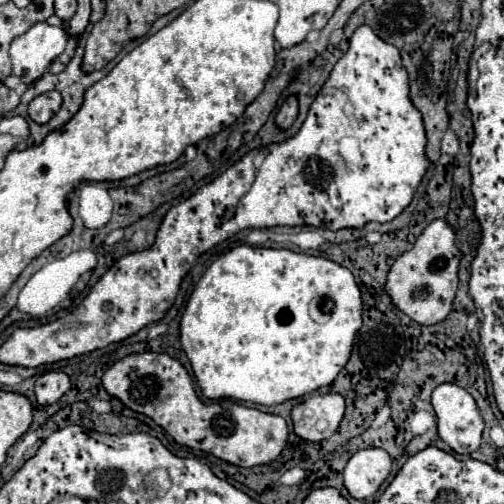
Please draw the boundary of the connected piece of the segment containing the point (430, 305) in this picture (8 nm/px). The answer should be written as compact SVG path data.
M432 221L416 239L410 251L396 257L388 271L386 293L390 295L392 303L406 313L412 321L420 325L434 325L446 319L452 309L452 301L456 295L458 285L458 265L462 253L456 247L456 235L452 227L444 221Z

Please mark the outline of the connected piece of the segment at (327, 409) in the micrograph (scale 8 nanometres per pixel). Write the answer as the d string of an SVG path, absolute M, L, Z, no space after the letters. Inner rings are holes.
M338 393L314 395L292 409L294 433L304 441L328 439L344 415L344 397Z

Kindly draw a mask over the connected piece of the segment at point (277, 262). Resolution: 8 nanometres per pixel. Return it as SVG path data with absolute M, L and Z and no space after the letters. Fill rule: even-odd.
M238 245L230 251L226 251L224 255L220 255L206 269L202 279L196 283L196 287L194 287L194 291L186 303L184 315L180 319L180 343L182 343L182 349L184 349L184 353L192 365L196 383L198 383L204 397L208 397L208 399L238 399L238 401L258 403L258 405L278 405L312 393L324 385L330 385L336 379L336 375L344 369L344 365L350 357L350 351L352 351L352 341L354 341L360 325L362 325L362 297L360 297L360 289L354 281L354 275L346 267L342 267L334 261L322 259L322 257L312 257L306 253L294 253L288 249L266 249L266 247ZM314 299L330 299L332 301L332 309L328 313L324 313L324 321L314 321L310 317L308 305Z

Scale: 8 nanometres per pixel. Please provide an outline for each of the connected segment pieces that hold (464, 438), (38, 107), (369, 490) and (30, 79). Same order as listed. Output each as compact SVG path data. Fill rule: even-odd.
M442 383L432 391L432 407L436 411L438 419L438 435L442 441L446 441L458 455L468 455L480 447L484 421L478 413L478 407L468 391L454 383Z
M44 93L44 95L38 95L36 99L30 101L28 105L28 115L32 121L36 121L38 125L44 125L48 123L54 113L60 109L60 93Z
M362 449L350 457L344 469L344 487L354 499L368 499L390 475L392 459L384 449Z
M46 21L34 23L10 45L12 73L18 75L22 83L32 85L48 71L48 65L64 51L66 43L68 35L64 27L52 27Z

